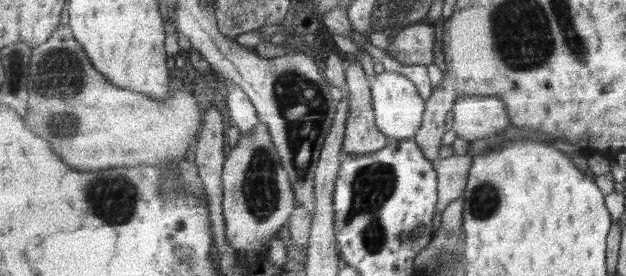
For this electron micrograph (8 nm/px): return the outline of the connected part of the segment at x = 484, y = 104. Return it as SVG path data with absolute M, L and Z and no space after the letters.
M462 95L453 106L452 129L466 141L488 141L511 124L503 99L495 96Z

